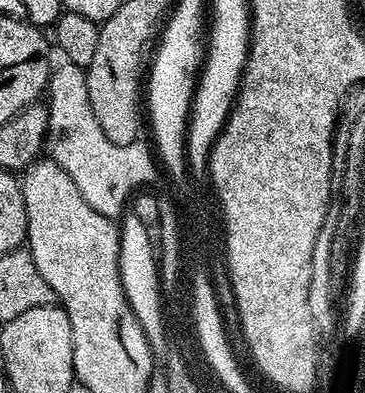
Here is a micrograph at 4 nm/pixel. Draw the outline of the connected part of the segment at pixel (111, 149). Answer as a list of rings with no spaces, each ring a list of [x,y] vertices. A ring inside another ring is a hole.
[[[73,63],[58,71],[58,75],[50,76],[49,95],[46,103],[49,158],[60,165],[68,177],[72,177],[76,189],[80,189],[80,197],[84,197],[84,201],[88,201],[96,213],[117,220],[127,210],[128,200],[141,188],[138,186],[153,181],[155,160],[144,160],[142,167],[126,167],[127,148],[108,141],[108,137],[104,137],[104,129],[100,129],[100,121],[96,121],[96,113],[92,113],[85,67]]]

